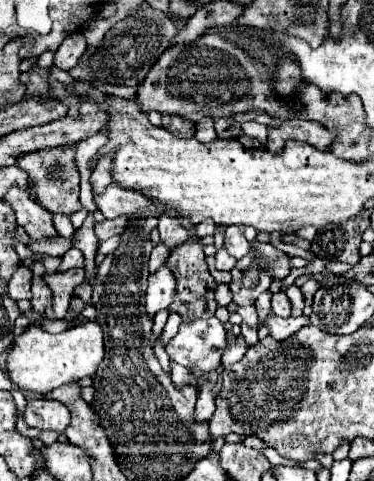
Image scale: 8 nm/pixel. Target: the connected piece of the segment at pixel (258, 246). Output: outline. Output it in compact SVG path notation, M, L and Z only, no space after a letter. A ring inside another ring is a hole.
M252 241L252 267L258 267L262 271L266 271L272 279L284 279L292 267L290 267L290 255L286 255L284 251L276 249L270 243L260 243L260 241Z

